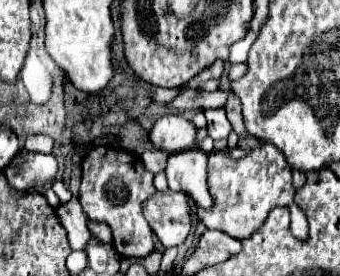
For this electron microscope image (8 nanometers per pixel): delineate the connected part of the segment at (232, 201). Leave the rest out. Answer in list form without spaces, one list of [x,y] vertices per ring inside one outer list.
[[[269,143],[251,151],[251,159],[231,159],[229,151],[211,151],[207,167],[207,187],[213,197],[213,207],[201,209],[195,205],[195,215],[205,227],[219,229],[227,235],[235,235],[237,239],[247,239],[255,229],[259,229],[273,207],[291,207],[295,195],[291,167],[283,159],[283,153],[275,151],[275,145]]]

